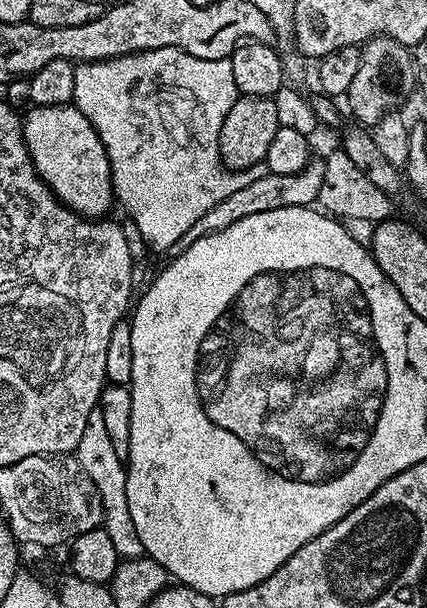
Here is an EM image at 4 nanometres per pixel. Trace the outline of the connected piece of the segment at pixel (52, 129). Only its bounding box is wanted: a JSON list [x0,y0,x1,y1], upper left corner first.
[22,103,115,218]

